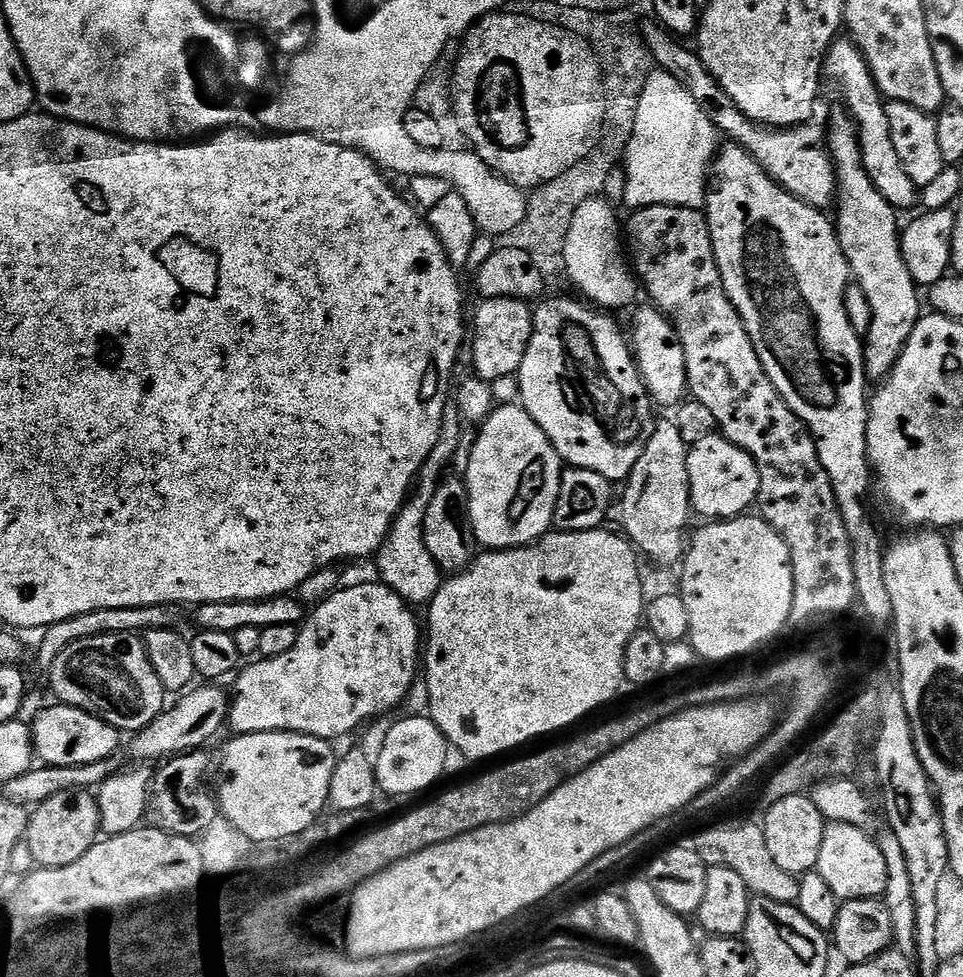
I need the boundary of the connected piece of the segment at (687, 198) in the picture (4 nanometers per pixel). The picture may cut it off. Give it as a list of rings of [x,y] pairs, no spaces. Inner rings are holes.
[[[659,70],[650,72],[641,97],[638,98],[633,134],[629,138],[622,159],[622,171],[626,182],[624,204],[630,206],[629,209],[632,210],[659,204],[703,209],[710,169],[718,151],[716,140],[718,141],[716,127],[712,125],[710,118],[706,118],[706,114],[702,114],[698,102],[690,98],[686,86],[682,86],[682,82],[678,82],[678,78],[674,78],[668,72]]]

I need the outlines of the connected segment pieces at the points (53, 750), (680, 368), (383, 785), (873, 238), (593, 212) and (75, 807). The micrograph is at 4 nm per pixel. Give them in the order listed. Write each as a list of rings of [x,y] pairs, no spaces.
[[[56,702],[53,705],[53,708],[38,713],[36,721],[30,724],[32,741],[36,743],[36,754],[41,765],[49,768],[90,766],[94,762],[111,760],[119,748],[121,751],[122,734],[117,728],[68,704]]]
[[[655,306],[648,308],[637,307],[636,317],[632,320],[632,336],[630,332],[630,347],[632,355],[636,357],[636,369],[640,372],[644,385],[652,398],[653,405],[664,408],[672,408],[686,400],[688,392],[688,375],[686,374],[686,354],[684,347],[680,345],[680,335],[676,333],[676,326]]]
[[[405,715],[405,720],[400,720],[384,736],[380,744],[380,753],[374,756],[376,771],[376,785],[385,796],[416,796],[427,788],[432,788],[444,776],[444,767],[448,764],[450,745],[442,730],[427,715]]]
[[[843,119],[834,121],[832,129],[829,127],[826,132],[828,153],[832,155],[834,188],[838,193],[834,204],[834,227],[851,279],[870,304],[870,326],[862,336],[864,370],[871,379],[873,376],[876,382],[880,382],[898,362],[910,334],[914,334],[914,326],[922,315],[922,296],[916,293],[919,292],[918,286],[912,281],[901,256],[902,228],[899,223],[896,225],[897,209],[892,208],[878,190],[874,190],[874,182],[870,182],[862,162],[856,125],[851,119]]]
[[[600,196],[580,203],[571,218],[561,255],[564,272],[567,272],[571,282],[586,296],[587,301],[604,310],[633,307],[637,294],[640,294],[639,281],[624,255],[620,221],[615,212],[615,207]]]
[[[91,791],[63,792],[36,805],[28,821],[26,841],[35,863],[42,868],[62,868],[78,862],[101,835],[100,808]]]

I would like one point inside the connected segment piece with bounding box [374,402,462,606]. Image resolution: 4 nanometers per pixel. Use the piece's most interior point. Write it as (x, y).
(405, 566)

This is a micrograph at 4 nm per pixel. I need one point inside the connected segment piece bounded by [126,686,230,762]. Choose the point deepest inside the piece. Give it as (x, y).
(201, 713)

